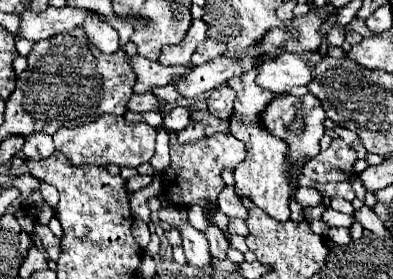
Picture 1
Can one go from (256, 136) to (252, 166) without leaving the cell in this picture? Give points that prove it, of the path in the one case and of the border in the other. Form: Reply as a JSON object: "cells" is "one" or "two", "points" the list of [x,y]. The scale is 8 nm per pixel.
{"cells":"one","points":[[257,154]]}

